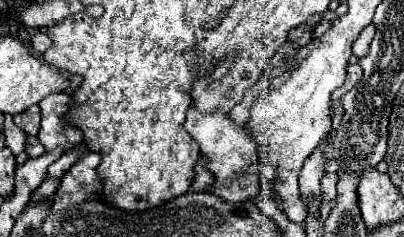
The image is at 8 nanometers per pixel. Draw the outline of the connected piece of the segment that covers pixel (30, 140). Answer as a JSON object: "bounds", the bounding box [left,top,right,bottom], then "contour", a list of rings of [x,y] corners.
{"bounds":[26,137,44,159],"contour":[[[26,137],[26,155],[30,157],[30,159],[34,159],[34,157],[38,157],[38,155],[42,155],[44,153],[44,147],[40,145],[40,141],[38,141],[38,137]]]}

